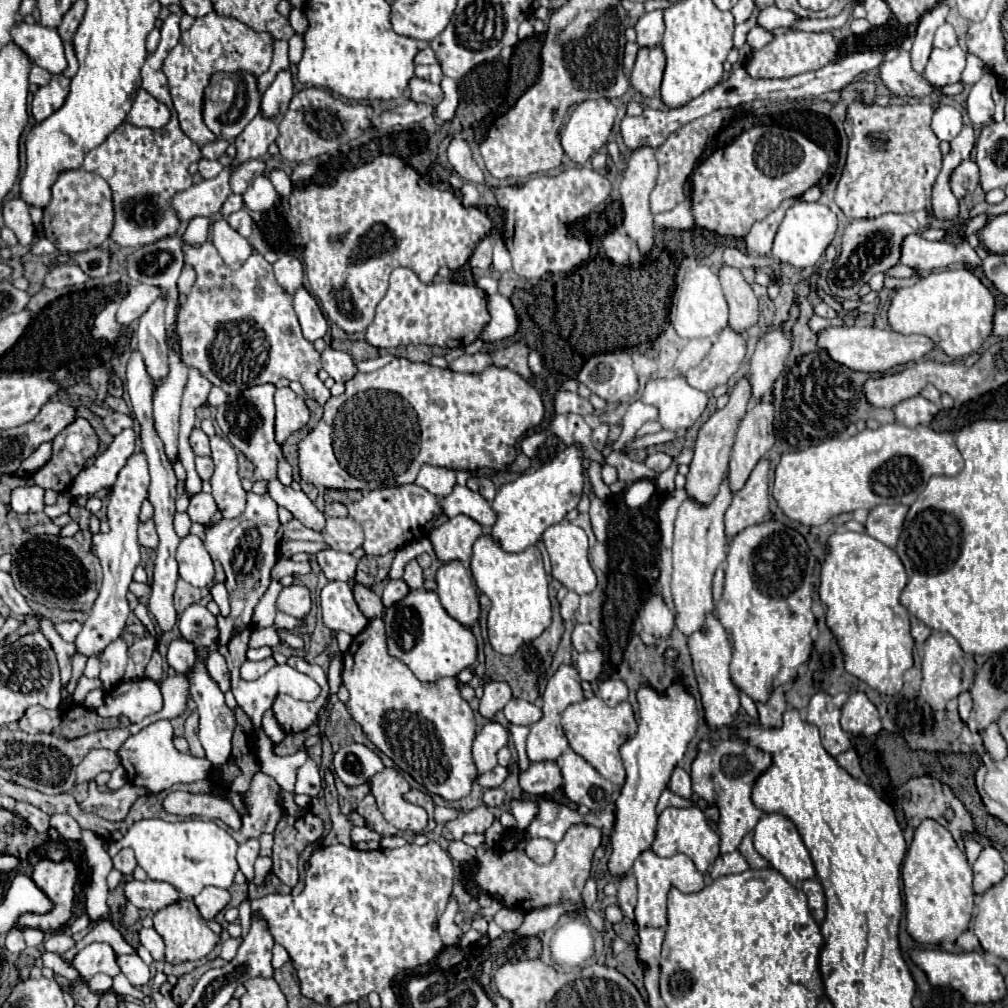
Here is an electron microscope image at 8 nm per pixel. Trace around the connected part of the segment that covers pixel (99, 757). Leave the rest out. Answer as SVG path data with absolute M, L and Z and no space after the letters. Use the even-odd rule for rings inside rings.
M92 750L76 768L76 782L74 786L80 786L84 782L90 782L92 778L96 778L100 772L108 770L112 772L114 768L120 766L118 754L110 752L110 750Z

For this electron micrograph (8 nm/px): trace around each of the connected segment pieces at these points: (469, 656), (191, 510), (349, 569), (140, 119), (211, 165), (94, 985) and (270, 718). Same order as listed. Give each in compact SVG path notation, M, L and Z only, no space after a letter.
M410 590L394 606L386 608L386 644L388 654L402 660L422 682L434 682L444 676L456 676L476 662L478 644L472 630L456 622L440 604L436 592Z
M200 492L196 494L192 500L190 500L190 506L188 506L188 516L192 522L198 522L198 524L210 524L214 514L216 514L216 502L212 498L212 494L206 494L206 492Z
M322 550L316 554L316 558L328 580L342 580L352 584L358 564L358 560L352 554L338 552L338 550Z
M140 90L126 120L132 122L134 126L158 129L168 123L169 113L164 104L158 102L148 92Z
M198 160L198 172L202 178L214 178L222 170L222 164L218 160Z
M98 974L98 976L94 976L94 980L90 980L88 982L88 986L90 986L90 990L92 992L108 992L110 988L112 988L112 978L110 976L106 976L106 974Z
M268 710L266 712L266 716L264 716L264 720L262 720L262 730L272 738L272 742L274 744L278 744L278 742L282 742L284 740L284 730L282 730L282 726L274 720L274 714L272 714L272 710Z

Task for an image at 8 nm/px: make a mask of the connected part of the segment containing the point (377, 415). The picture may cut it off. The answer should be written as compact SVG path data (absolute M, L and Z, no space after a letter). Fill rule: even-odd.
M394 358L390 364L386 364L384 368L376 370L376 372L368 372L362 374L358 372L354 378L350 378L346 382L346 390L340 396L332 396L326 404L324 404L324 414L320 418L320 422L316 424L316 428L298 442L298 466L300 466L300 476L304 482L314 484L316 488L332 488L332 490L376 490L376 488L384 488L384 486L404 486L404 484L412 484L418 476L418 470L424 464L430 466L446 466L452 470L466 470L466 472L476 472L478 468L492 468L492 470L506 470L506 464L510 464L516 458L516 448L518 442L524 438L524 434L532 428L536 428L544 418L544 406L542 406L542 398L536 392L536 388L532 384L528 384L522 376L518 376L516 372L510 372L506 368L496 368L496 366L488 366L484 372L480 374L460 374L460 372L452 372L448 368L436 368L432 364L418 364L418 362L410 362L408 358Z

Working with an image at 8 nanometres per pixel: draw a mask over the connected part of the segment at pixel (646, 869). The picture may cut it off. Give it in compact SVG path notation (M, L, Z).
M644 850L636 858L632 874L638 880L638 906L636 906L638 926L666 926L666 894L670 886L676 886L680 892L700 892L704 888L702 872L696 870L694 862L686 854L674 854L672 858L660 858L652 850Z

